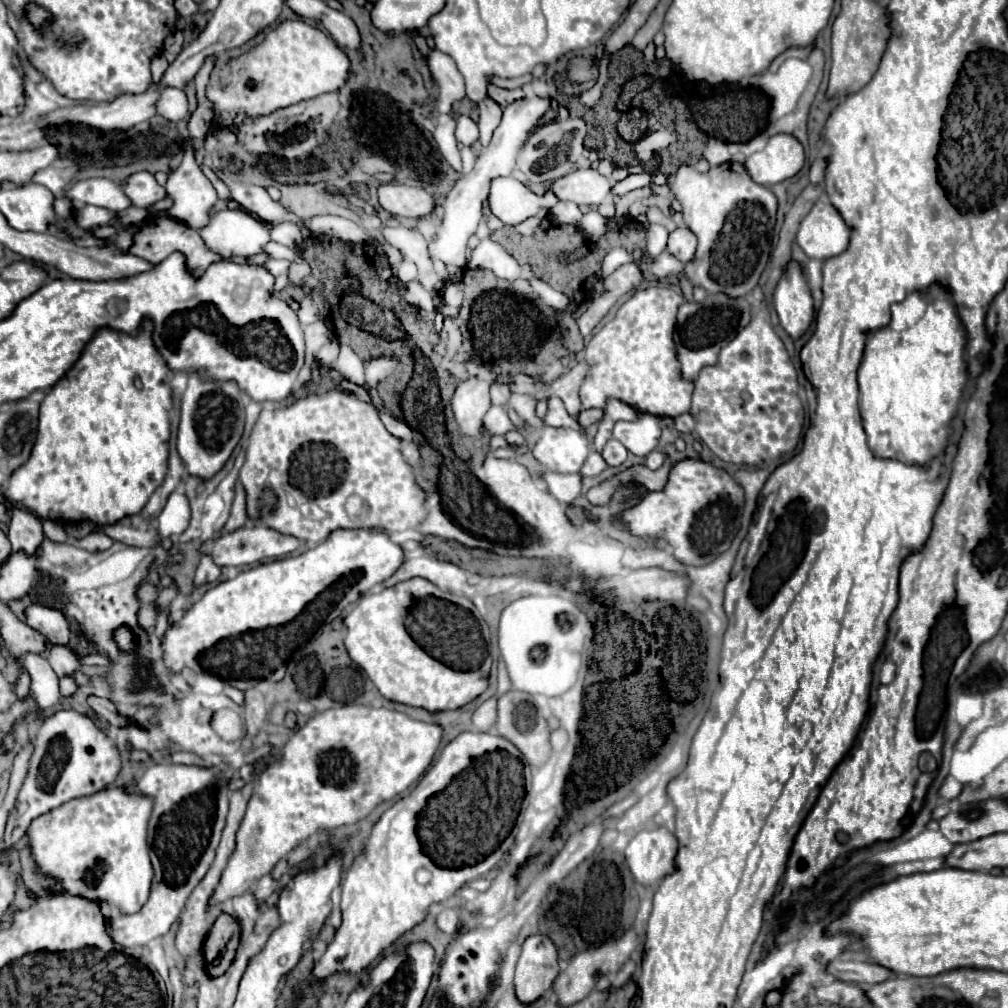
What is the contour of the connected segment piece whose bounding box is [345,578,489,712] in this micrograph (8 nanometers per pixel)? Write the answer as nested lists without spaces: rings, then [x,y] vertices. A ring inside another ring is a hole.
[[[411,578],[385,588],[379,594],[365,594],[359,606],[345,618],[345,646],[351,660],[365,670],[365,674],[387,700],[423,708],[427,712],[457,710],[481,696],[489,686],[489,678],[483,672],[457,672],[447,668],[439,660],[433,660],[409,636],[409,632],[405,632],[405,612],[415,600],[425,596],[449,600],[451,592],[439,590],[425,578]]]

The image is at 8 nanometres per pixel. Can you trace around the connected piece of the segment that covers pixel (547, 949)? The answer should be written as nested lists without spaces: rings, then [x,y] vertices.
[[[533,934],[523,942],[523,950],[515,970],[515,994],[521,1002],[535,1002],[551,988],[559,974],[559,956],[553,940]]]

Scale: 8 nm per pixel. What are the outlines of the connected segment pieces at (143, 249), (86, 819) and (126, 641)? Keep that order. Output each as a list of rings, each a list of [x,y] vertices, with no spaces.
[[[149,216],[133,234],[133,244],[125,252],[133,252],[133,256],[141,256],[143,260],[149,260],[151,264],[159,264],[171,252],[181,252],[185,256],[185,266],[189,268],[191,276],[195,276],[195,278],[201,276],[201,272],[205,272],[205,268],[209,264],[221,260],[221,256],[217,256],[217,252],[209,252],[209,248],[205,248],[205,242],[201,240],[201,234],[197,230],[185,226],[183,222],[171,220],[169,216]]]
[[[115,788],[65,802],[63,806],[35,818],[27,834],[39,870],[45,876],[59,880],[65,894],[77,894],[95,902],[109,900],[125,914],[139,912],[149,898],[149,886],[153,878],[153,868],[147,850],[147,822],[151,816],[151,808],[153,802],[149,796],[127,794],[123,788]]]
[[[119,628],[117,632],[115,632],[115,640],[117,640],[117,644],[119,644],[119,648],[123,648],[123,650],[135,650],[135,646],[133,646],[133,634],[131,634],[131,630],[127,630],[127,628]]]

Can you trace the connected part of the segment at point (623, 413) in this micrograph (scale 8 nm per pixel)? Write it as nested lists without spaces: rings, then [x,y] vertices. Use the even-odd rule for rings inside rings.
[[[609,398],[605,408],[603,408],[603,418],[599,422],[599,430],[597,430],[597,436],[593,440],[593,448],[597,452],[603,450],[605,442],[611,438],[611,430],[613,430],[613,424],[617,420],[637,420],[639,418],[639,412],[635,408],[631,408],[629,404],[621,402],[621,400],[613,400]]]

